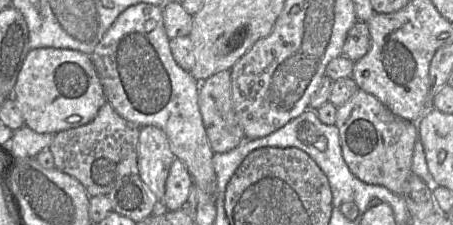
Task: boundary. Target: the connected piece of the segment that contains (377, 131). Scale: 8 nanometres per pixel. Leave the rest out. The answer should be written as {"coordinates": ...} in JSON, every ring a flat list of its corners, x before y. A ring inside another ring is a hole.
{"coordinates":[[358,89,344,105,337,108,335,125,340,133,343,158,351,172,367,184,384,186,394,194,402,196,403,186,413,173,414,146,419,139,417,122,396,116,374,95]]}

